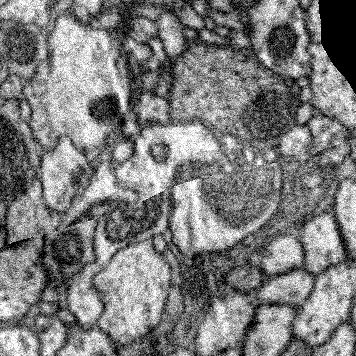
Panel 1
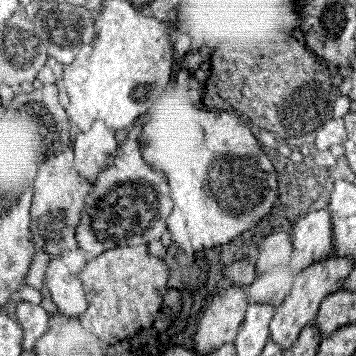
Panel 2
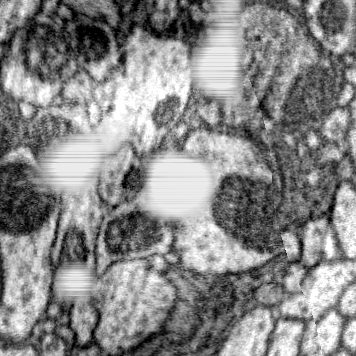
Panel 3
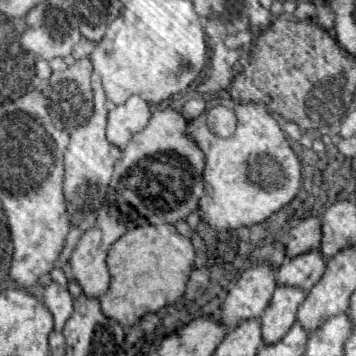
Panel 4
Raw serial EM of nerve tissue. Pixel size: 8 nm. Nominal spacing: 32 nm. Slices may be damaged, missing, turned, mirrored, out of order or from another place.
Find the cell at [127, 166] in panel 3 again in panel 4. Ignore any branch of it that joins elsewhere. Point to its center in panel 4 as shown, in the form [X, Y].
[122, 124]

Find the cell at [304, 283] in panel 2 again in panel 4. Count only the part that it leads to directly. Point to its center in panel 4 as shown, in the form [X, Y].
[347, 270]

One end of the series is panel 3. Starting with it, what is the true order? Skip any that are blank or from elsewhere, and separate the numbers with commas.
3, 1, 2, 4

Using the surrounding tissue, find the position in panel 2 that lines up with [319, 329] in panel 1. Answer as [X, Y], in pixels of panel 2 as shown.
[287, 335]

